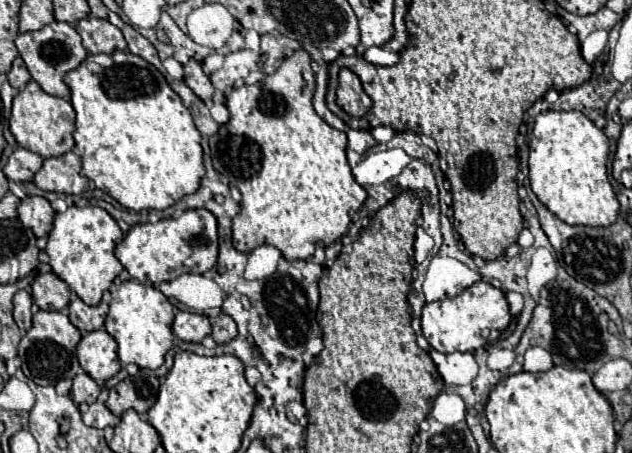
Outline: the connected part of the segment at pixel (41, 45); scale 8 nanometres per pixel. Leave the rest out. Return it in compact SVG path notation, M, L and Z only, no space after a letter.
M52 21L48 25L44 25L38 31L28 31L28 33L20 33L16 37L16 47L20 51L20 57L24 59L32 79L50 95L54 97L62 97L62 99L70 99L70 89L64 83L64 75L70 69L76 69L88 55L88 51L82 47L82 39L78 35L78 31L64 23L64 21Z

